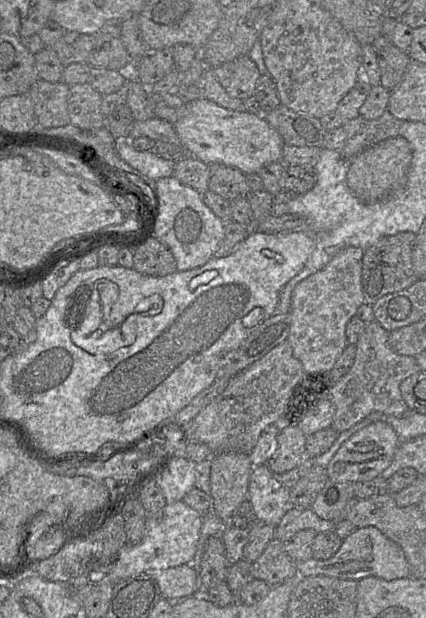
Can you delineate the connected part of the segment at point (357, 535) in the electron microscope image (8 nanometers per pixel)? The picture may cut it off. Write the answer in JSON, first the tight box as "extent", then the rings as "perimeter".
{"extent":[297,526,410,581],"perimeter":[[[373,526],[356,528],[343,540],[339,551],[333,557],[326,560],[310,558],[297,563],[297,568],[299,576],[324,575],[356,581],[369,576],[387,581],[410,576],[409,565],[402,548]]]}

